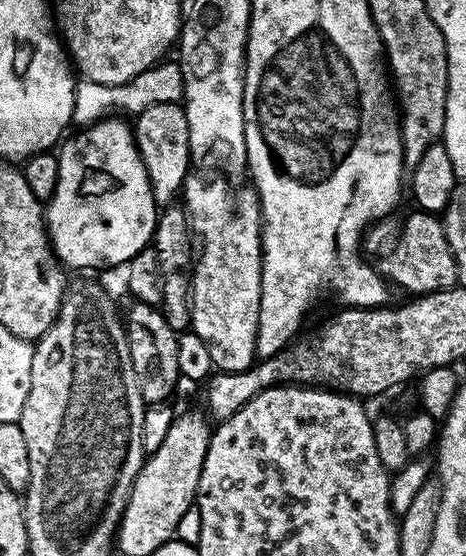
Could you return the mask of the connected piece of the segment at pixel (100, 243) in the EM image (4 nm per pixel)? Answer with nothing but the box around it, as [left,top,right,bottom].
[44,115,160,271]

